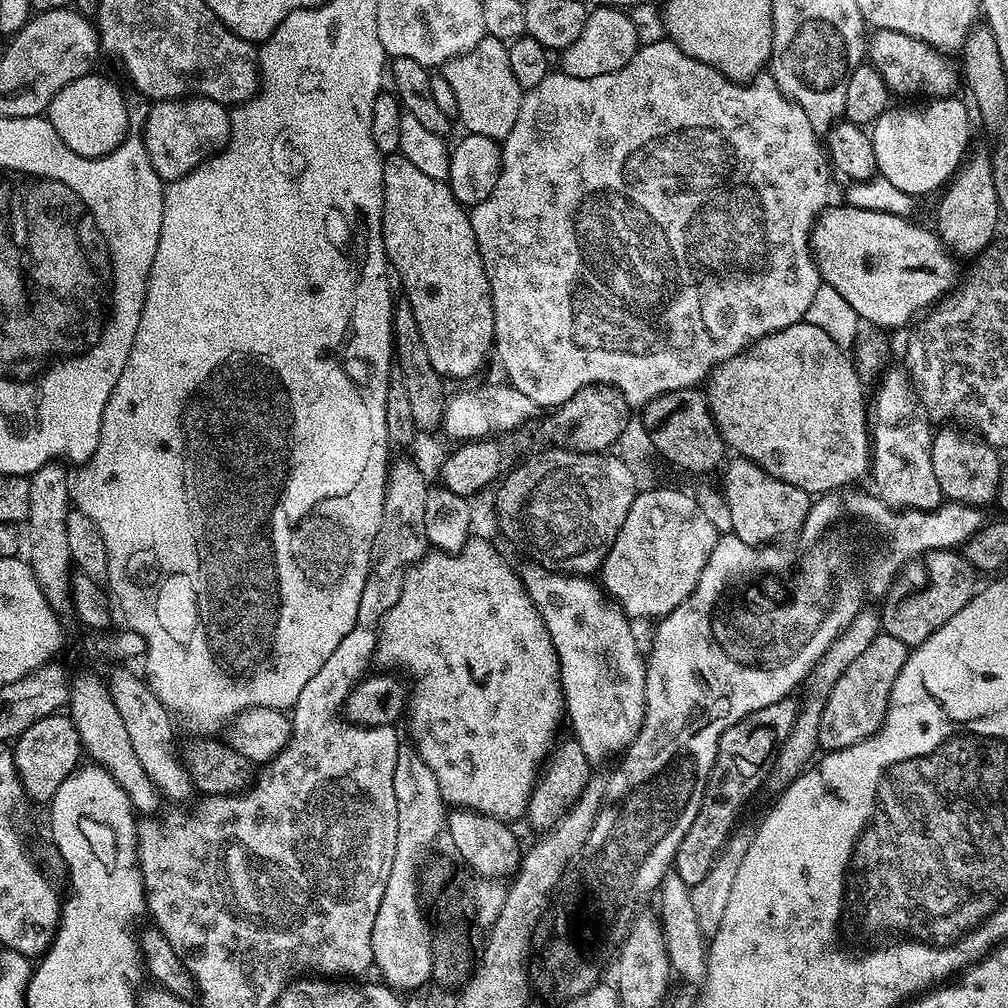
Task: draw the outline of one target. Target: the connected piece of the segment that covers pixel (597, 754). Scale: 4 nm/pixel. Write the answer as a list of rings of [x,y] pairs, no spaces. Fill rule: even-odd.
[[[533,562],[522,568],[522,579],[528,597],[542,614],[551,634],[560,662],[560,682],[564,690],[566,716],[571,722],[574,739],[582,746],[590,762],[627,751],[641,732],[645,720],[645,670],[647,663],[640,654],[631,619],[610,603],[603,587],[588,576],[554,572]]]

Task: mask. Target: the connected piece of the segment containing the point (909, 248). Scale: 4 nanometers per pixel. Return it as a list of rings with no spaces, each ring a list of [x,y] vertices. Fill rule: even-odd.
[[[841,202],[837,208],[825,208],[812,228],[812,254],[816,257],[821,281],[834,286],[834,290],[838,290],[838,294],[842,294],[842,298],[854,306],[865,325],[872,324],[868,326],[880,330],[907,329],[917,319],[916,312],[927,313],[937,301],[957,287],[957,257],[949,252],[931,227],[923,228],[910,221],[908,216],[855,208],[853,204]]]

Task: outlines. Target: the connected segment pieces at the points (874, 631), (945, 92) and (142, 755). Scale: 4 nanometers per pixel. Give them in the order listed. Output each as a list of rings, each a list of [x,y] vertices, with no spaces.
[[[871,611],[859,612],[854,618],[854,622],[850,622],[848,629],[832,645],[830,651],[812,668],[812,675],[806,681],[806,688],[812,691],[813,700],[805,708],[803,705],[797,711],[796,722],[792,727],[792,732],[781,743],[772,770],[768,774],[766,784],[769,789],[773,788],[774,793],[782,793],[792,781],[799,778],[801,772],[805,771],[813,763],[814,757],[818,752],[816,739],[818,738],[818,726],[820,725],[822,710],[824,709],[824,697],[827,696],[828,691],[834,686],[834,682],[838,682],[838,678],[846,670],[846,666],[850,666],[850,662],[854,662],[854,658],[858,658],[858,654],[862,654],[862,650],[866,650],[866,646],[870,646],[870,642],[874,642],[874,638],[881,635],[880,612]]]
[[[876,30],[871,33],[870,43],[866,48],[870,62],[882,74],[889,93],[900,98],[948,98],[956,87],[961,87],[962,76],[951,64],[949,57],[937,48],[931,48],[910,34],[898,34],[894,30]]]
[[[117,665],[110,678],[108,677],[109,699],[122,717],[122,724],[129,735],[130,746],[134,749],[134,754],[138,757],[147,777],[157,788],[163,799],[174,802],[184,802],[195,793],[192,779],[188,769],[184,767],[180,759],[178,748],[172,742],[174,738],[173,717],[167,708],[158,702],[153,690],[147,681],[141,676],[137,676],[125,665]]]

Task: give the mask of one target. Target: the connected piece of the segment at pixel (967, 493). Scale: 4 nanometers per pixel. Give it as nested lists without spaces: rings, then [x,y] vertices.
[[[944,426],[932,437],[930,462],[934,465],[934,478],[938,478],[938,486],[942,490],[944,500],[957,504],[975,504],[985,506],[992,504],[996,499],[998,478],[1002,463],[1001,453],[985,444],[979,438],[971,440],[960,432],[955,432],[955,427]]]

